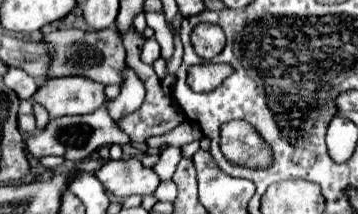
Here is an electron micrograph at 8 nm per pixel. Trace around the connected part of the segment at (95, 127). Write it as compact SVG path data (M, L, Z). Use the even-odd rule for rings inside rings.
M105 100L105 104L101 108L97 108L91 114L83 114L83 116L61 116L61 118L51 118L49 124L37 132L25 138L25 146L27 152L35 158L41 160L43 156L65 156L71 162L81 162L81 158L87 158L93 154L93 150L101 148L101 146L109 146L109 144L127 144L129 136L119 128L119 124L109 116L109 102Z

